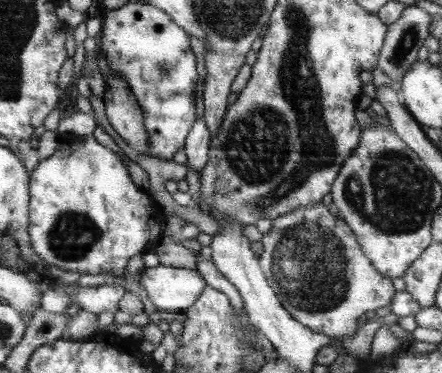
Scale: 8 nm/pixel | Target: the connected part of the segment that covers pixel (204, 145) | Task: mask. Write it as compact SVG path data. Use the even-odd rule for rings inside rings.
M203 118L193 122L192 129L189 130L188 137L184 141L184 153L186 155L187 168L201 172L203 164L207 162L209 151L209 130L203 122Z

